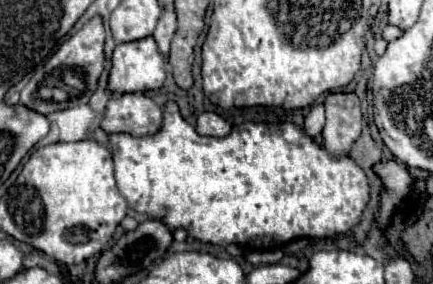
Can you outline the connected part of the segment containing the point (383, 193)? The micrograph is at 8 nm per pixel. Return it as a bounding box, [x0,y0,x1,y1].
[372,160,414,230]

